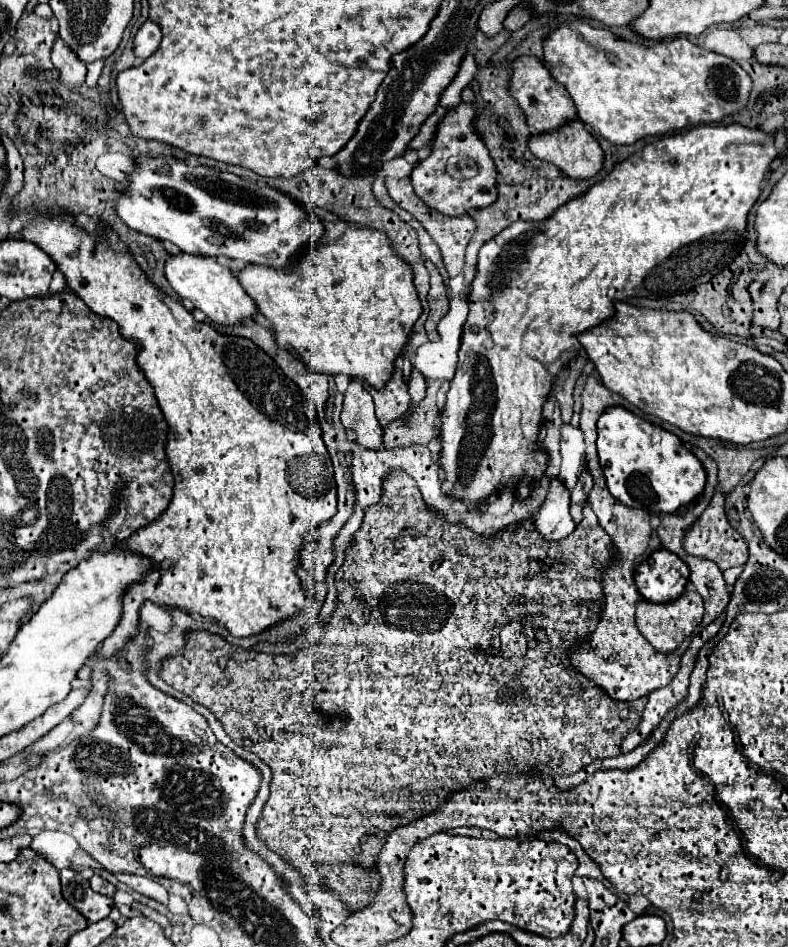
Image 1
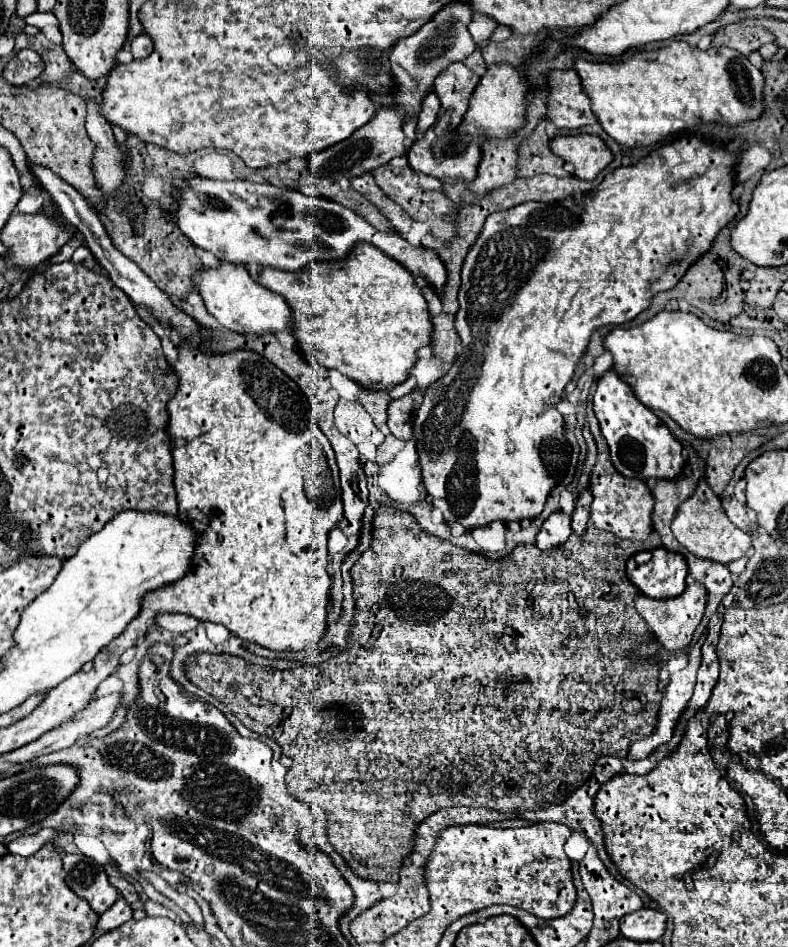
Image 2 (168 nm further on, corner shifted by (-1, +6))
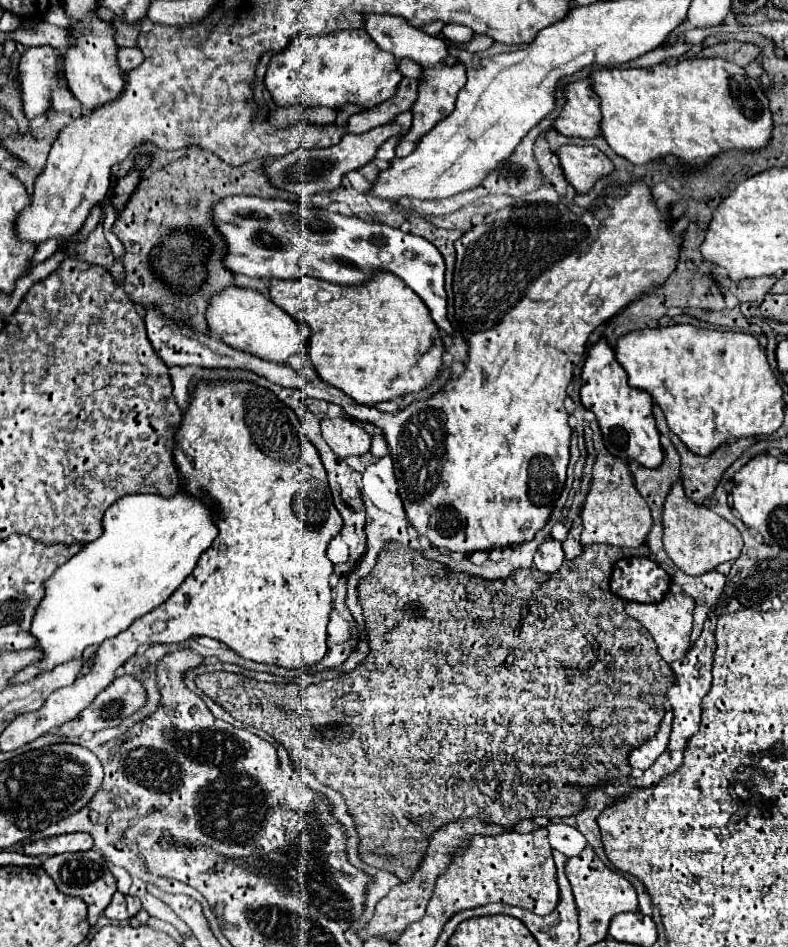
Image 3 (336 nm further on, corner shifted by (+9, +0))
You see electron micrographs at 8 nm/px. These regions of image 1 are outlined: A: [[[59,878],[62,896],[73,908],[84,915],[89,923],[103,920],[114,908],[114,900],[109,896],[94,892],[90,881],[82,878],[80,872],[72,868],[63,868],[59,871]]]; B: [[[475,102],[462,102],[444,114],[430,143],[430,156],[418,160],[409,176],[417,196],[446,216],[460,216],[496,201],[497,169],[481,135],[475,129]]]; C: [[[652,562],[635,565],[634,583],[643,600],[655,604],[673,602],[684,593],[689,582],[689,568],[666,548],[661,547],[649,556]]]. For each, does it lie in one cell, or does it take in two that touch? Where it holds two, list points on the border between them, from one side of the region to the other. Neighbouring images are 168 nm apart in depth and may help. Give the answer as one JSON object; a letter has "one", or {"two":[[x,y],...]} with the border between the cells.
{"A":"one","B":"one","C":"one"}

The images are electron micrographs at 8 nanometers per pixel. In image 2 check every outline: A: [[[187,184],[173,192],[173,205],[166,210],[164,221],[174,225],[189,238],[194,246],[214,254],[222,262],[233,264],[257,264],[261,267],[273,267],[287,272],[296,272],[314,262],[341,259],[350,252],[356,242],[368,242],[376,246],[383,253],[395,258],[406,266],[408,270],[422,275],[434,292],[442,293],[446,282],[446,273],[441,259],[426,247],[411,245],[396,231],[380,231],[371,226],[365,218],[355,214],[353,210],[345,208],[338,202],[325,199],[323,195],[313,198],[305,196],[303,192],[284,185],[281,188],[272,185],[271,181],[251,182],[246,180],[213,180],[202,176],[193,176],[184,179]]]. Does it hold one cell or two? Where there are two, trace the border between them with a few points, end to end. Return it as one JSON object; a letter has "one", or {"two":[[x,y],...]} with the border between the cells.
{"A":"one"}

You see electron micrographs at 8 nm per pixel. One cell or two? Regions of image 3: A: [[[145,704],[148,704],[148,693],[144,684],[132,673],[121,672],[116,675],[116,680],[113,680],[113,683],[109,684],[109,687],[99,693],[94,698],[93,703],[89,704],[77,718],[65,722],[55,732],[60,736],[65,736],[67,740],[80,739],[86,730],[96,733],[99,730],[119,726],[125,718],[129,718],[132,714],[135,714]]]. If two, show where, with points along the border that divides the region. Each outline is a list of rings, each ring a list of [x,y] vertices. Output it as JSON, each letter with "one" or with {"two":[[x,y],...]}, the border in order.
{"A":"one"}

